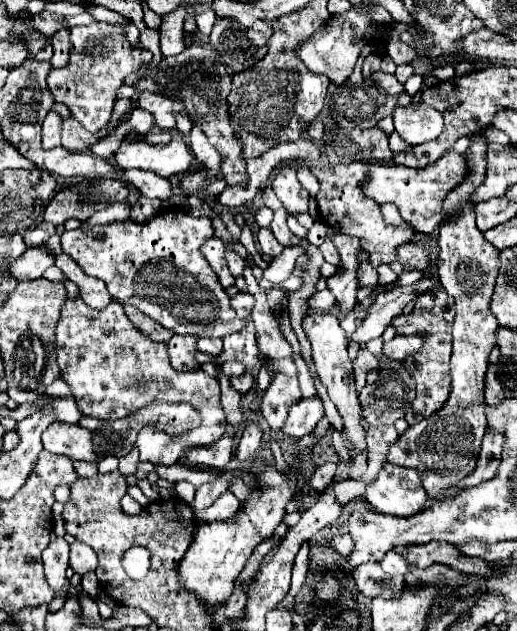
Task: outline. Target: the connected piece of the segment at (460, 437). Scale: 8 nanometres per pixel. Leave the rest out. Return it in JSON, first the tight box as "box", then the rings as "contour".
{"box":[388,140,500,498],"contour":[[[474,140],[470,144],[470,148],[466,150],[468,152],[468,168],[472,168],[472,176],[468,176],[468,180],[464,184],[460,184],[460,188],[456,192],[448,194],[448,200],[444,202],[444,208],[446,210],[456,208],[460,218],[456,222],[444,224],[440,228],[440,238],[438,238],[440,252],[438,252],[436,268],[438,268],[442,286],[446,288],[446,292],[450,296],[454,296],[454,308],[456,308],[456,318],[454,318],[454,324],[452,324],[454,340],[452,340],[452,360],[450,360],[452,390],[450,390],[448,400],[444,402],[444,406],[436,414],[428,416],[426,420],[420,420],[414,426],[408,426],[408,430],[398,436],[396,444],[392,444],[388,448],[388,462],[396,464],[396,466],[418,470],[420,482],[422,482],[426,494],[434,496],[434,498],[474,470],[472,456],[476,456],[480,452],[482,436],[486,432],[484,374],[486,374],[486,368],[488,368],[488,356],[490,356],[492,348],[496,346],[496,332],[498,332],[496,318],[492,316],[488,304],[490,304],[494,284],[496,284],[496,276],[498,276],[498,270],[500,270],[500,258],[498,258],[496,248],[492,248],[492,244],[488,244],[488,240],[484,240],[484,234],[476,228],[474,204],[468,200],[468,192],[472,192],[472,188],[476,188],[476,184],[480,184],[480,180],[484,180],[484,148],[486,148],[484,140]]]}

